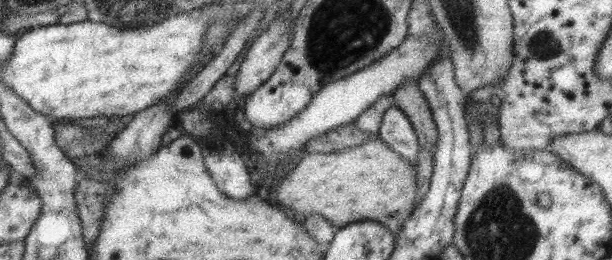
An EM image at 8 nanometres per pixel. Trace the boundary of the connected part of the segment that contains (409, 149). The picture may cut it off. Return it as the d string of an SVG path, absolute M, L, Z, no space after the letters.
M391 104L383 113L377 135L401 160L415 166L416 174L419 151L417 135L406 114Z

